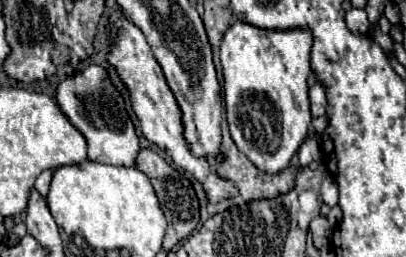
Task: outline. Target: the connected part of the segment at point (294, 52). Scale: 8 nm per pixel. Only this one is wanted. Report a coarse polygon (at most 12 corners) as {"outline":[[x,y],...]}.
{"outline":[[309,29],[223,35],[231,137],[283,171],[309,133]]}

